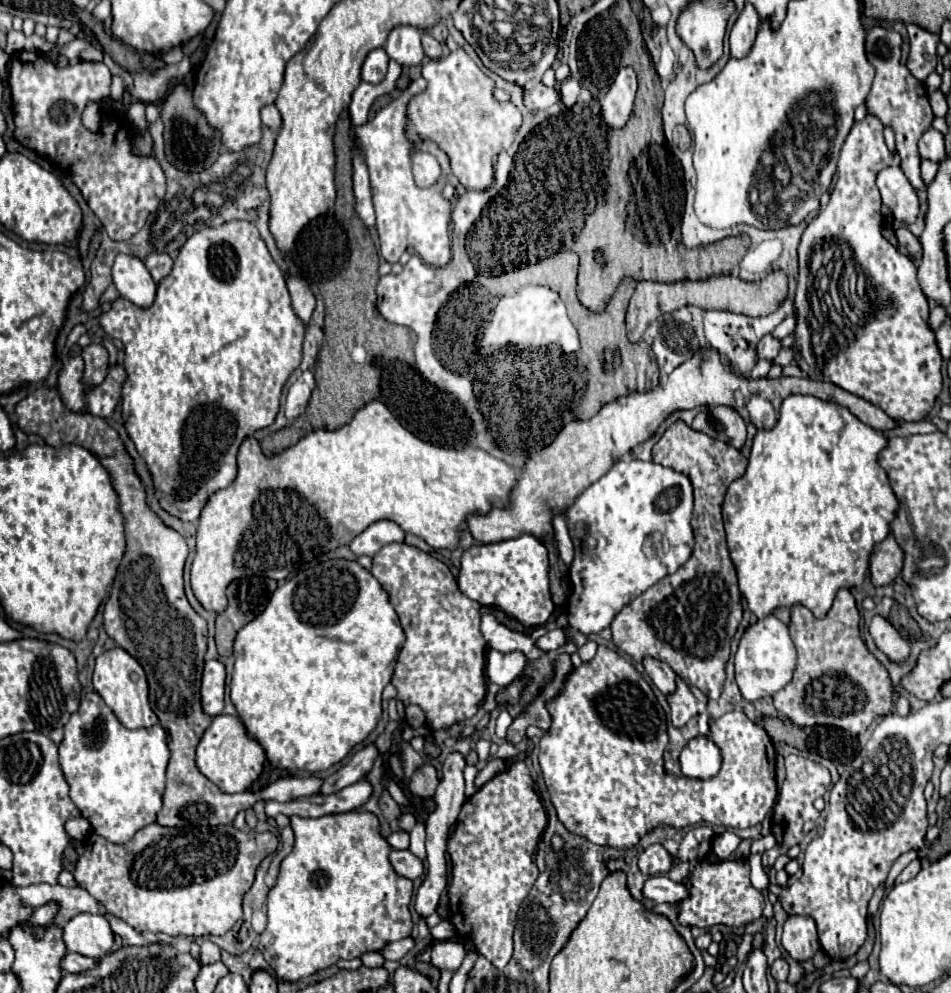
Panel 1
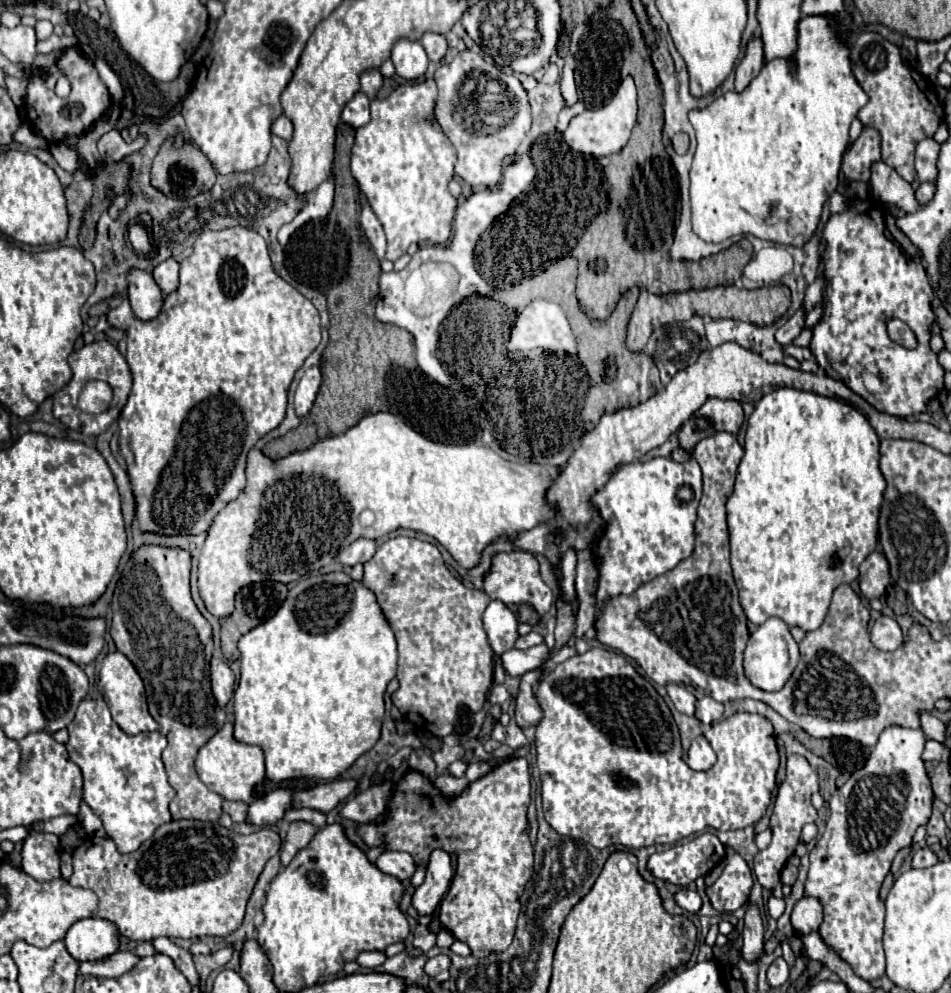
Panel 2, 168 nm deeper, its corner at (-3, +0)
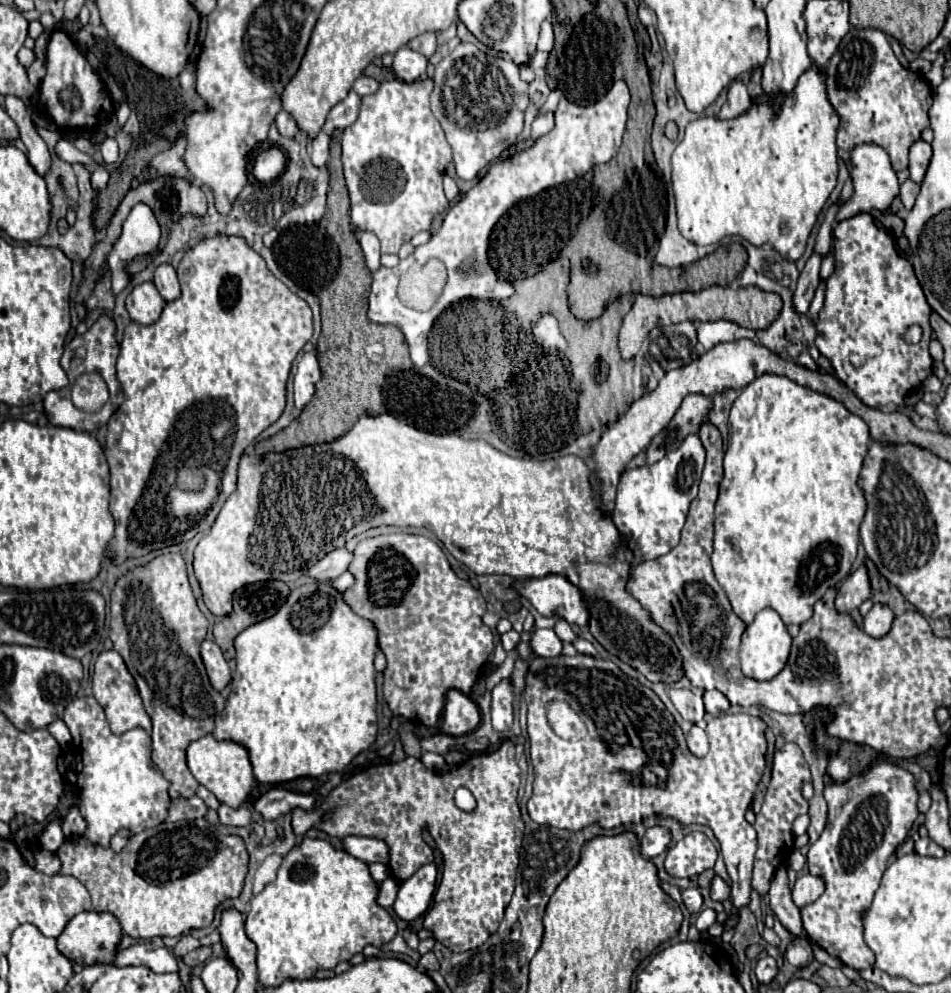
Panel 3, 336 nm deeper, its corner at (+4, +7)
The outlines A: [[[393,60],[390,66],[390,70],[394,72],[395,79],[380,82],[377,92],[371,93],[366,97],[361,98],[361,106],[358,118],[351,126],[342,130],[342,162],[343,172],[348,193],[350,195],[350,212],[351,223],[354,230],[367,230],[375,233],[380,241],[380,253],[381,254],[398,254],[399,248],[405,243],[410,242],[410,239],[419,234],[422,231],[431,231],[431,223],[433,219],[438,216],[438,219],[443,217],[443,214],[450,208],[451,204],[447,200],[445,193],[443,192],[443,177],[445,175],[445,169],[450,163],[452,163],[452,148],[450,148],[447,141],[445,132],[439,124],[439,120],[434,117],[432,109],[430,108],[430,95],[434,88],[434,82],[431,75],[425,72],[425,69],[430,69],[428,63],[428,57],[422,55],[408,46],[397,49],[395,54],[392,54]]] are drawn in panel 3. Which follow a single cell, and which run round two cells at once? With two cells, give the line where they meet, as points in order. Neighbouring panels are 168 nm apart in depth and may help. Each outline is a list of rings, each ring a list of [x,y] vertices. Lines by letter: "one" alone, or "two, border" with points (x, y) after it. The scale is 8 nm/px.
A: two, border (427, 74), (417, 80), (408, 82), (396, 78)

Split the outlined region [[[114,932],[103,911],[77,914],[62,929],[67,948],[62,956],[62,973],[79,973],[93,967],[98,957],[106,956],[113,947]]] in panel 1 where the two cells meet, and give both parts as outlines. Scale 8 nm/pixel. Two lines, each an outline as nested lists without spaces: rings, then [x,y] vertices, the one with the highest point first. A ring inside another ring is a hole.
[[[103,911],[77,914],[62,929],[62,939],[69,952],[93,959],[106,956],[113,947],[114,932]]]
[[[66,951],[60,961],[62,973],[79,973],[93,967],[96,959],[75,952]]]

